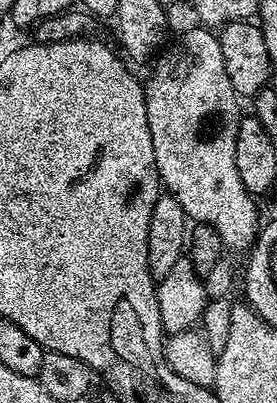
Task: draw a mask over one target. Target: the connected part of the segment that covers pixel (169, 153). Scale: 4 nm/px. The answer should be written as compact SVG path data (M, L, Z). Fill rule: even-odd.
M200 29L187 31L174 46L166 45L152 63L149 79L143 82L157 176L162 187L183 204L189 219L211 225L219 232L226 251L245 252L257 240L259 222L257 226L254 195L243 188L239 168L235 168L239 95L231 88L223 64L220 37L212 29ZM213 117L221 118L221 127L210 138L204 138L201 125Z

